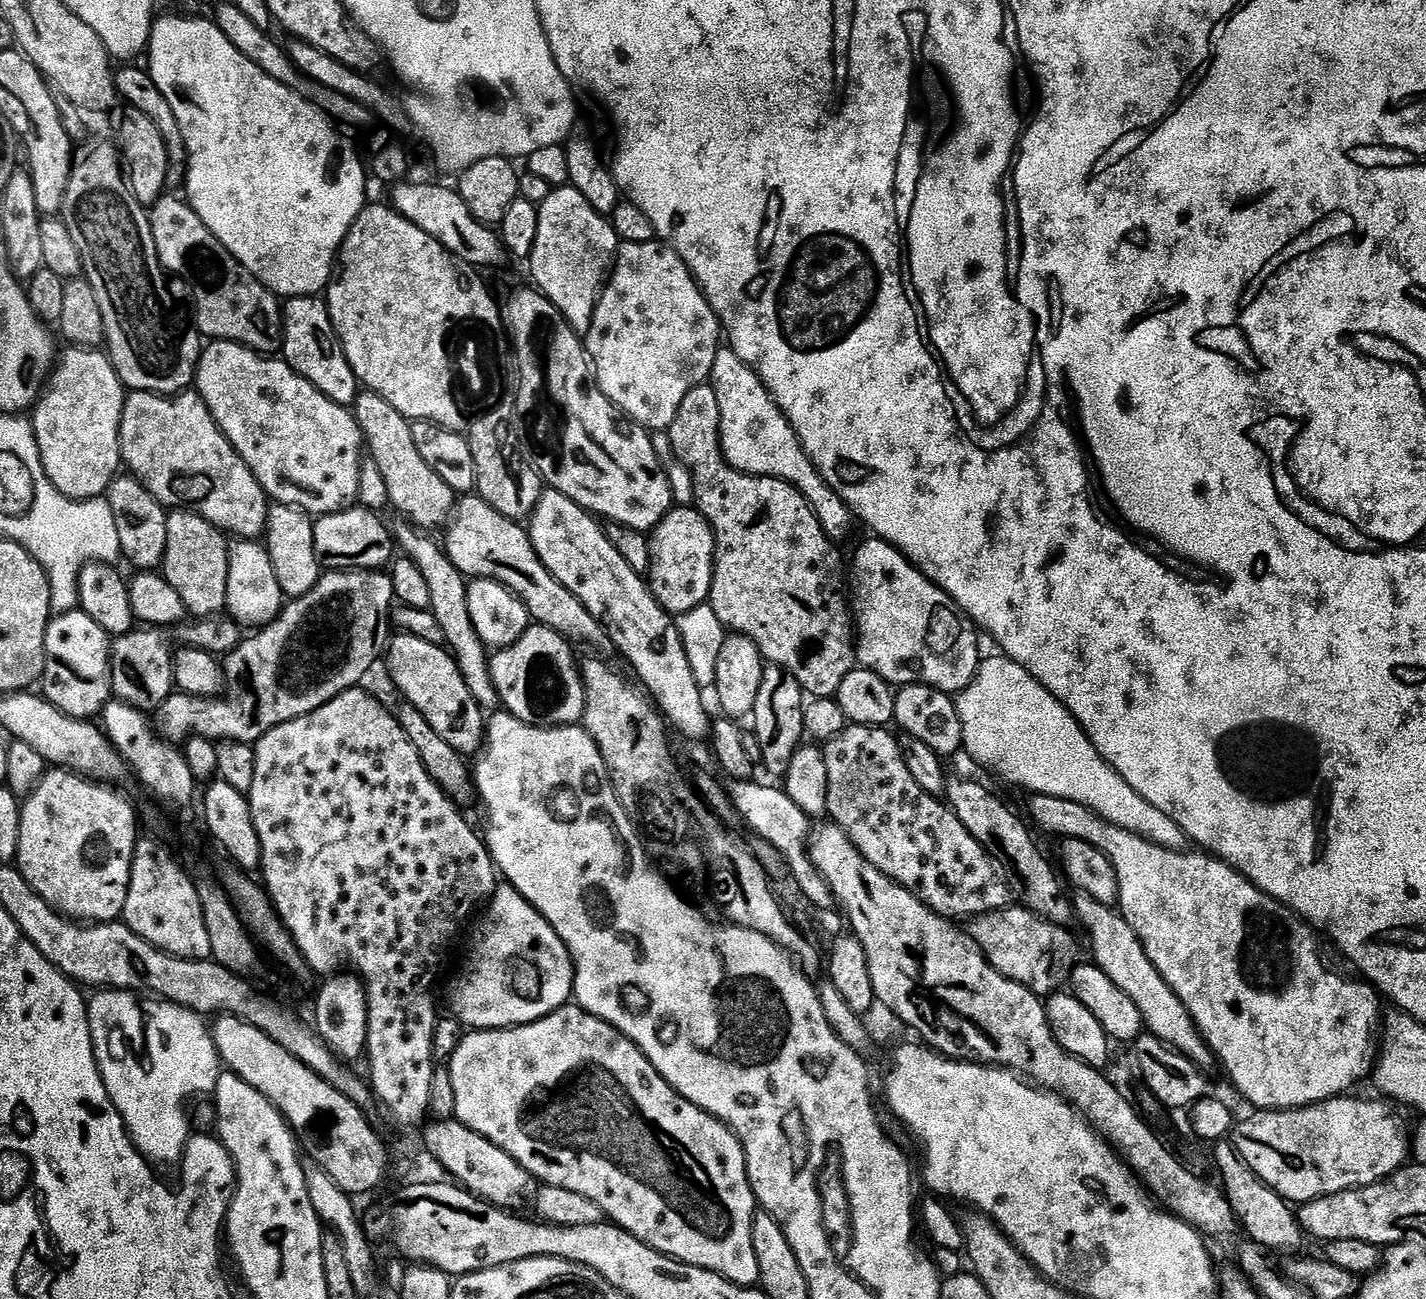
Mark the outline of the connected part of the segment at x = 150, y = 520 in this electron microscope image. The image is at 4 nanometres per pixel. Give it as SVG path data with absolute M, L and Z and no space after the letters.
M117 475L106 493L110 510L114 514L114 526L118 526L118 542L123 559L129 560L136 570L156 570L164 563L166 550L166 522L168 512L165 505L159 504L135 476Z

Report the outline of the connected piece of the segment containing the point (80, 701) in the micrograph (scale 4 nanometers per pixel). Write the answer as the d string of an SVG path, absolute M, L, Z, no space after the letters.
M73 610L53 615L44 639L42 695L68 716L92 718L113 699L112 640L94 618Z

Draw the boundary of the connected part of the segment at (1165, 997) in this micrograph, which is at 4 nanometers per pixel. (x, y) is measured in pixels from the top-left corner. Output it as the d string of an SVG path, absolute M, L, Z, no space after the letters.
M1080 898L1074 904L1074 912L1075 915L1076 912L1080 915L1080 920L1088 931L1088 940L1092 943L1091 959L1103 970L1106 978L1110 978L1110 982L1114 982L1114 986L1118 986L1118 990L1122 990L1122 994L1129 996L1130 1002L1138 1006L1144 1019L1144 1028L1180 1055L1200 1062L1206 1056L1206 1045L1197 1032L1196 1025L1192 1023L1192 1016L1184 1010L1184 1004L1160 977L1138 934L1130 930L1119 911L1113 910L1107 904L1100 904L1097 900Z

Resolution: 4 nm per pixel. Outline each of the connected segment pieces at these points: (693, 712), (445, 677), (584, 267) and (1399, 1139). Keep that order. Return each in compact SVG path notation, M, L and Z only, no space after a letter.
M548 486L541 491L540 501L530 517L532 545L546 570L586 606L612 639L613 646L628 659L629 666L636 671L635 679L665 721L675 731L677 728L685 741L704 740L710 732L705 693L694 678L694 670L690 670L690 658L686 658L676 620L652 596L645 577L618 554L599 523L591 512Z
M396 634L388 648L388 672L400 687L403 699L422 714L428 723L427 730L434 730L438 738L450 742L462 754L475 753L481 747L486 731L486 712L470 694L466 678L456 665L456 657L447 647L430 645L422 638Z
M553 187L550 198L538 207L538 238L534 238L530 257L531 283L561 312L579 337L587 337L596 304L612 271L616 249L622 241L611 219L594 210L574 187Z
M1345 1094L1335 1100L1310 1104L1306 1108L1253 1111L1249 1120L1241 1119L1235 1125L1236 1153L1264 1185L1271 1187L1284 1201L1296 1206L1320 1200L1324 1196L1378 1184L1399 1168L1405 1167L1410 1156L1410 1124L1408 1128L1407 1122L1392 1109L1395 1107L1383 1099L1351 1100L1352 1098Z

